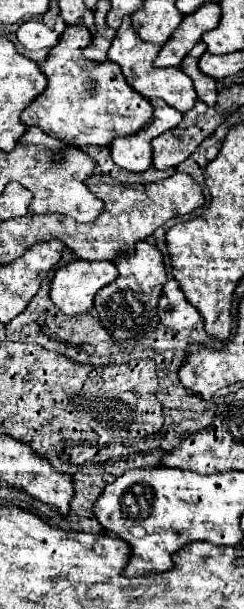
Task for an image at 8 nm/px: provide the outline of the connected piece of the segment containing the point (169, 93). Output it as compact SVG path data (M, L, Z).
M125 16L121 28L117 30L117 36L113 38L113 44L109 48L109 60L119 64L127 82L145 98L155 100L161 98L165 100L169 106L173 106L179 112L187 112L195 106L197 102L197 92L193 86L193 80L181 72L181 68L155 68L153 60L157 58L157 52L161 50L161 46L155 44L147 44L139 38L139 34L135 32L135 28L131 26L131 18Z

